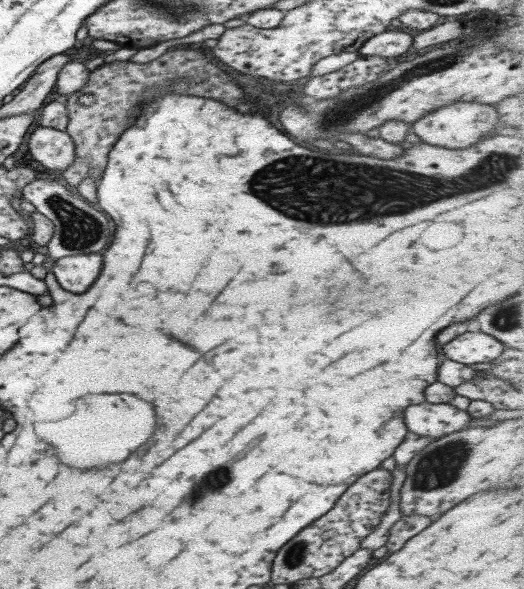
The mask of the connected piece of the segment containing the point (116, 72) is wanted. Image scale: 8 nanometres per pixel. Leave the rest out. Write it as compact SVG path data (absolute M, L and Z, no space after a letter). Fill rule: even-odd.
M105 60L97 68L88 72L85 84L78 91L72 92L63 98L66 108L68 123L65 132L72 138L77 154L73 165L69 165L60 172L59 179L65 181L71 189L77 186L80 180L89 175L95 180L96 184L105 168L108 152L111 145L118 139L118 136L135 120L137 112L137 98L133 94L139 92L139 88L133 88L129 74L139 74L141 70L155 70L151 63L138 64L130 61ZM81 94L91 94L95 101L91 105L79 105L77 98Z

